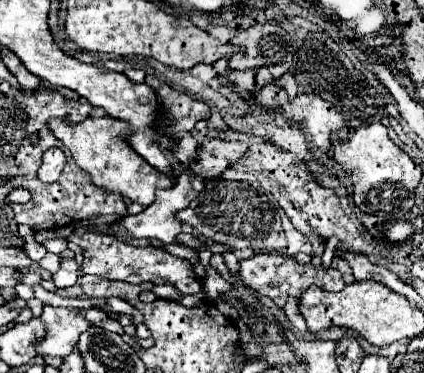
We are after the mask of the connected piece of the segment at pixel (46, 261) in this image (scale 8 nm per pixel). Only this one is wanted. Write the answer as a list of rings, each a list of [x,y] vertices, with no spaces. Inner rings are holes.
[[[47,253],[47,255],[39,261],[39,265],[41,265],[45,271],[49,271],[49,273],[57,273],[57,271],[59,271],[59,261],[61,261],[61,257]]]

